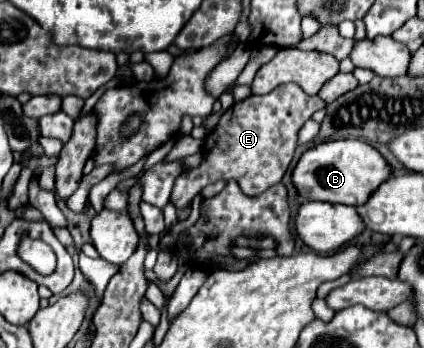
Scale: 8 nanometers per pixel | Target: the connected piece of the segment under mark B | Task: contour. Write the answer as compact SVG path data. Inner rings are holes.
M360 139L344 141L326 141L316 147L310 147L300 157L298 165L292 171L292 181L300 197L308 201L328 201L360 207L368 201L370 193L376 191L384 181L392 177L392 167L386 159L368 143Z

